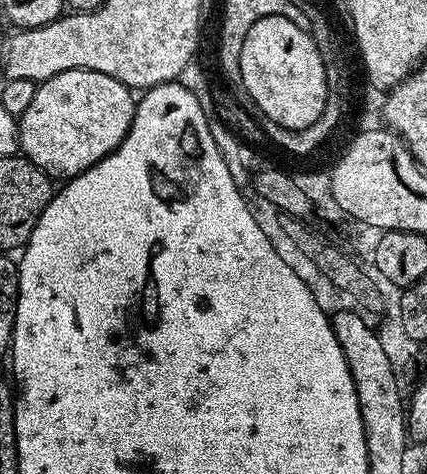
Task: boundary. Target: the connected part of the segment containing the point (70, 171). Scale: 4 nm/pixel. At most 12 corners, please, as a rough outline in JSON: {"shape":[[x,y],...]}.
{"shape":[[94,71],[38,83],[20,154],[82,175],[127,137],[127,85]]}

